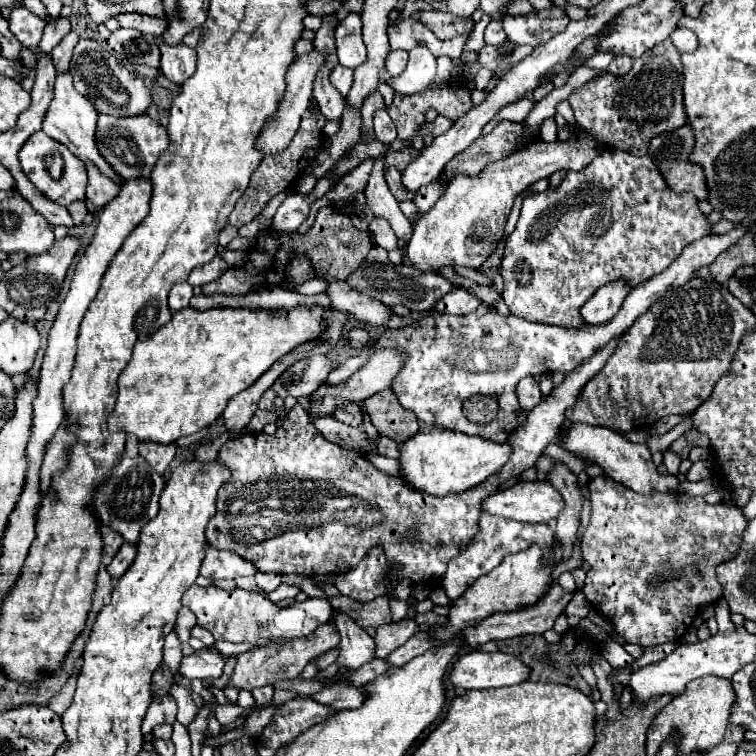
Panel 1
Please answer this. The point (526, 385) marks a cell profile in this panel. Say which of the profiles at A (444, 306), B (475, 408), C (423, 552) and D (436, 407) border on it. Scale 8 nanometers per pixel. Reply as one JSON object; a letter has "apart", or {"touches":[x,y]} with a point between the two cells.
{"A":"apart","B":"apart","C":{"touches":[535,405]},"D":{"touches":[515,393]}}

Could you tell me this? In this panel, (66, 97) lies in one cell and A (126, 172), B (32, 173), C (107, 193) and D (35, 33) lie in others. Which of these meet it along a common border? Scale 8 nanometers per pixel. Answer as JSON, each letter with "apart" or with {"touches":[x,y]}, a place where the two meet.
{"A":{"touches":[101,153]},"B":{"touches":[64,145]},"C":{"touches":[104,173]},"D":"apart"}

